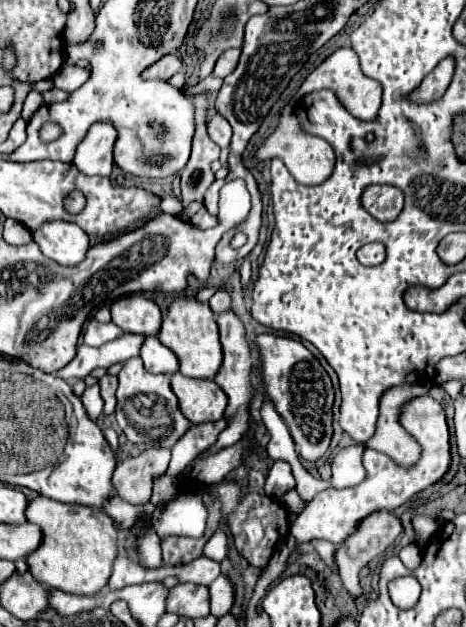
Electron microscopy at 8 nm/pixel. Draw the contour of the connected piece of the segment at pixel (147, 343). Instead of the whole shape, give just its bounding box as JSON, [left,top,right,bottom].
[140,336,178,374]

